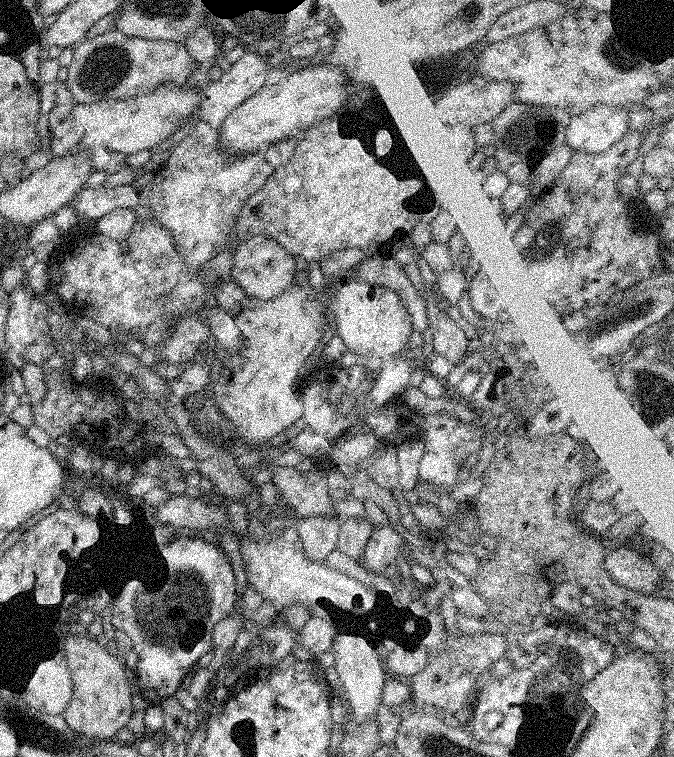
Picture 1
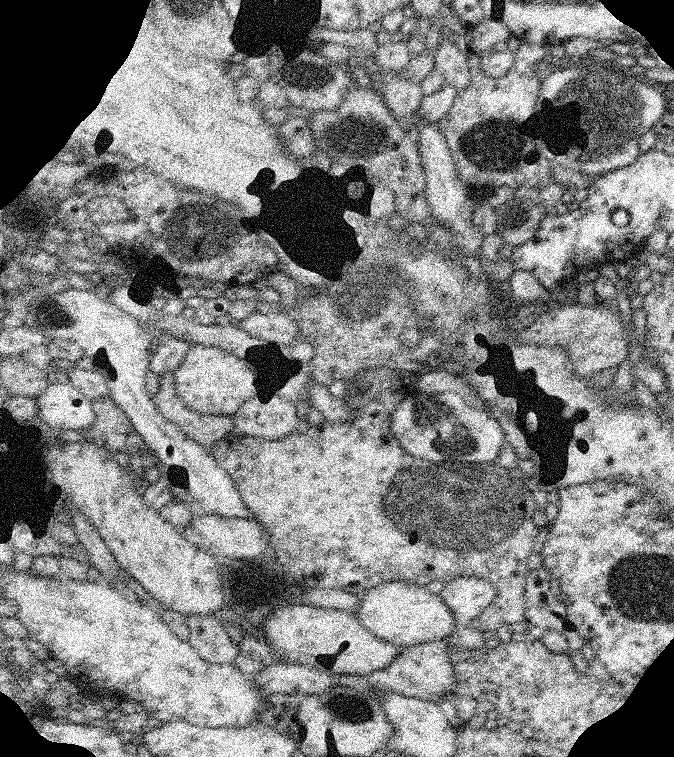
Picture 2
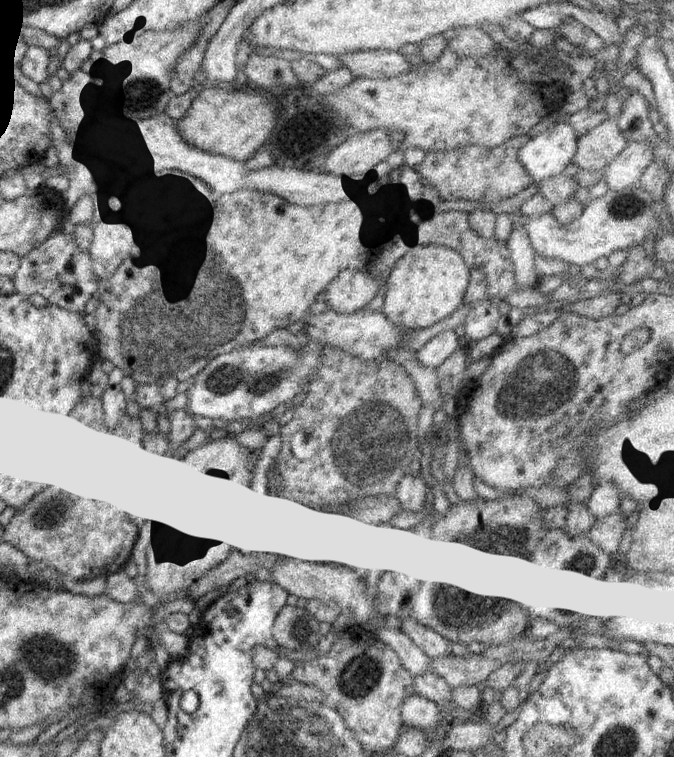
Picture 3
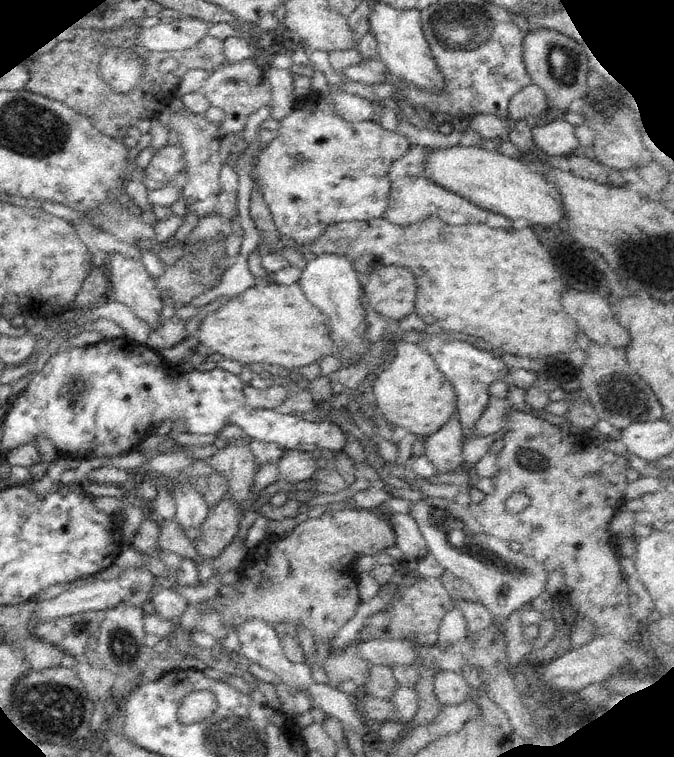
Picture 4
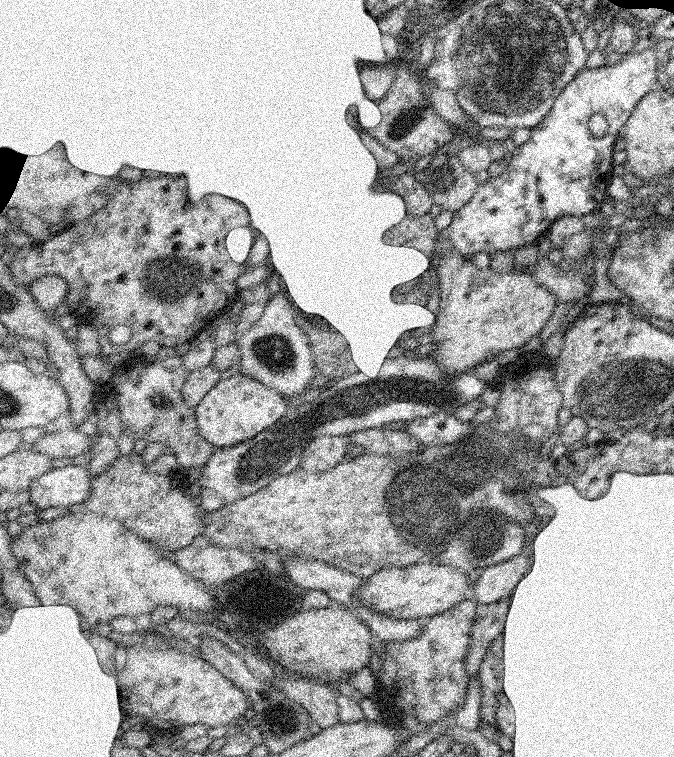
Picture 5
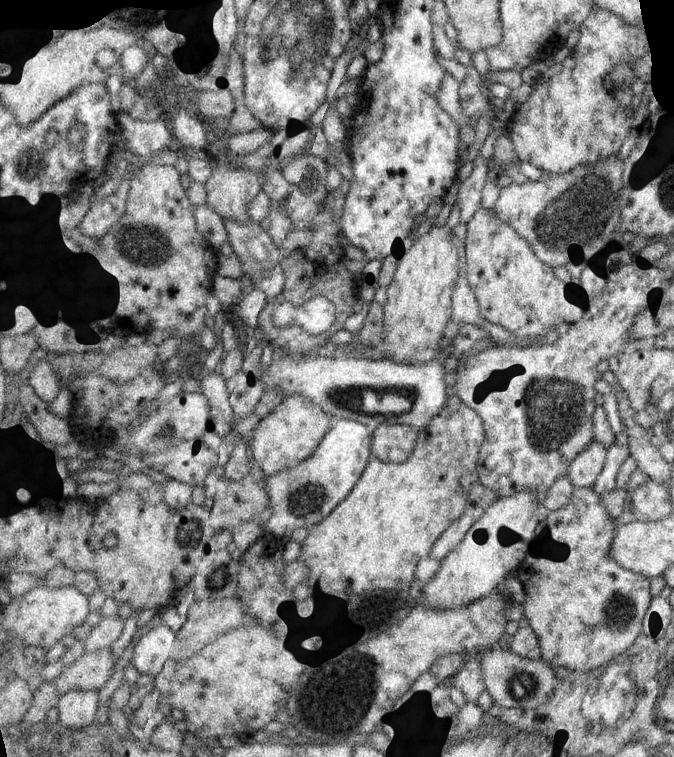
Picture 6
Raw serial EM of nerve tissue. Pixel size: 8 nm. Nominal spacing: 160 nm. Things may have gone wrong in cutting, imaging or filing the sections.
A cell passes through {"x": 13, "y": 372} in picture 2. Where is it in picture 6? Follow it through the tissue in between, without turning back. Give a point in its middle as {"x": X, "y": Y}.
{"x": 91, "y": 671}

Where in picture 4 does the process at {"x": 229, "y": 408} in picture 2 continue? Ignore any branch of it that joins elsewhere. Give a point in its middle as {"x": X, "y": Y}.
{"x": 412, "y": 393}

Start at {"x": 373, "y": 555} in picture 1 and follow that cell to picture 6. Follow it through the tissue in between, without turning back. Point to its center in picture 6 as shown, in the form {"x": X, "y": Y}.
{"x": 228, "y": 190}

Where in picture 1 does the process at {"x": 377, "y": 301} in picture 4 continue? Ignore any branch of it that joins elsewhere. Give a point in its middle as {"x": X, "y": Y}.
{"x": 264, "y": 270}

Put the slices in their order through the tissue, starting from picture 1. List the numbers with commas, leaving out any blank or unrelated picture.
1, 4, 6, 5, 3, 2

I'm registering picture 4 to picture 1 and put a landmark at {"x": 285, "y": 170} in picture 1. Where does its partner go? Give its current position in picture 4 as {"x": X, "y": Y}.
{"x": 490, "y": 233}

